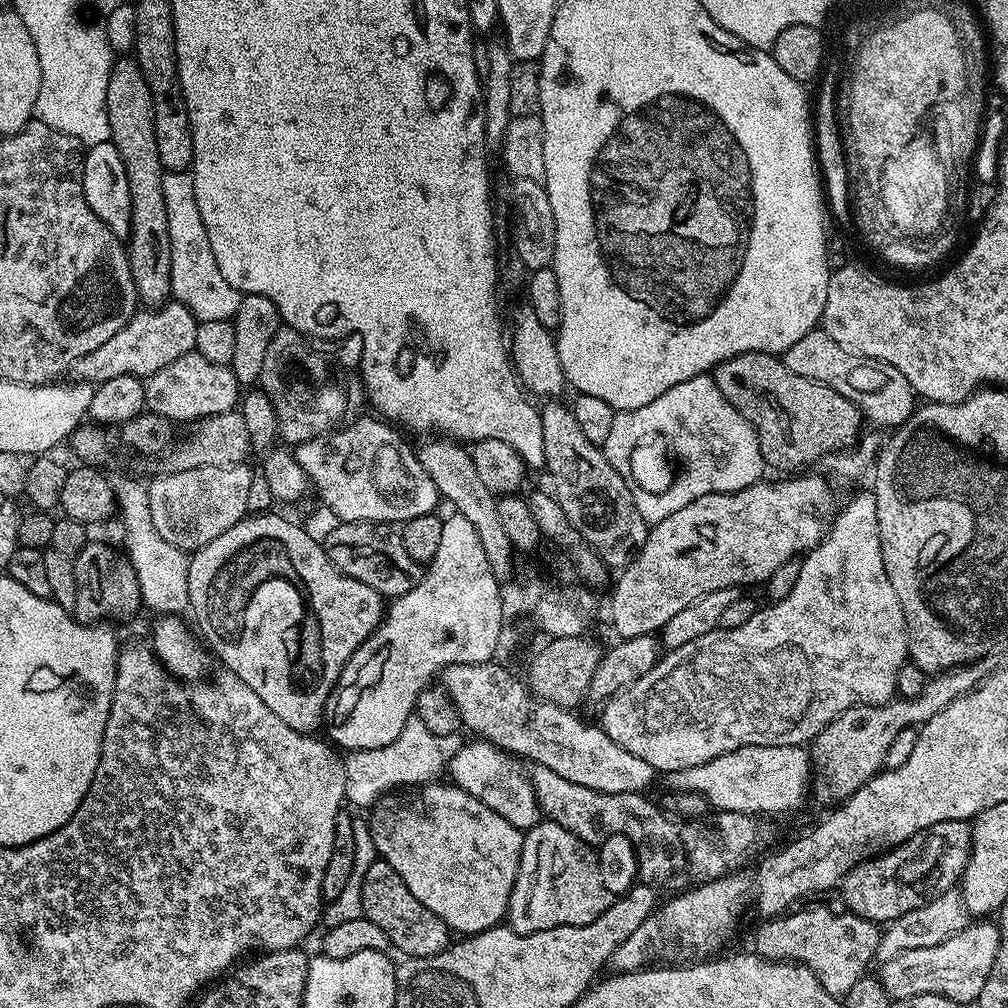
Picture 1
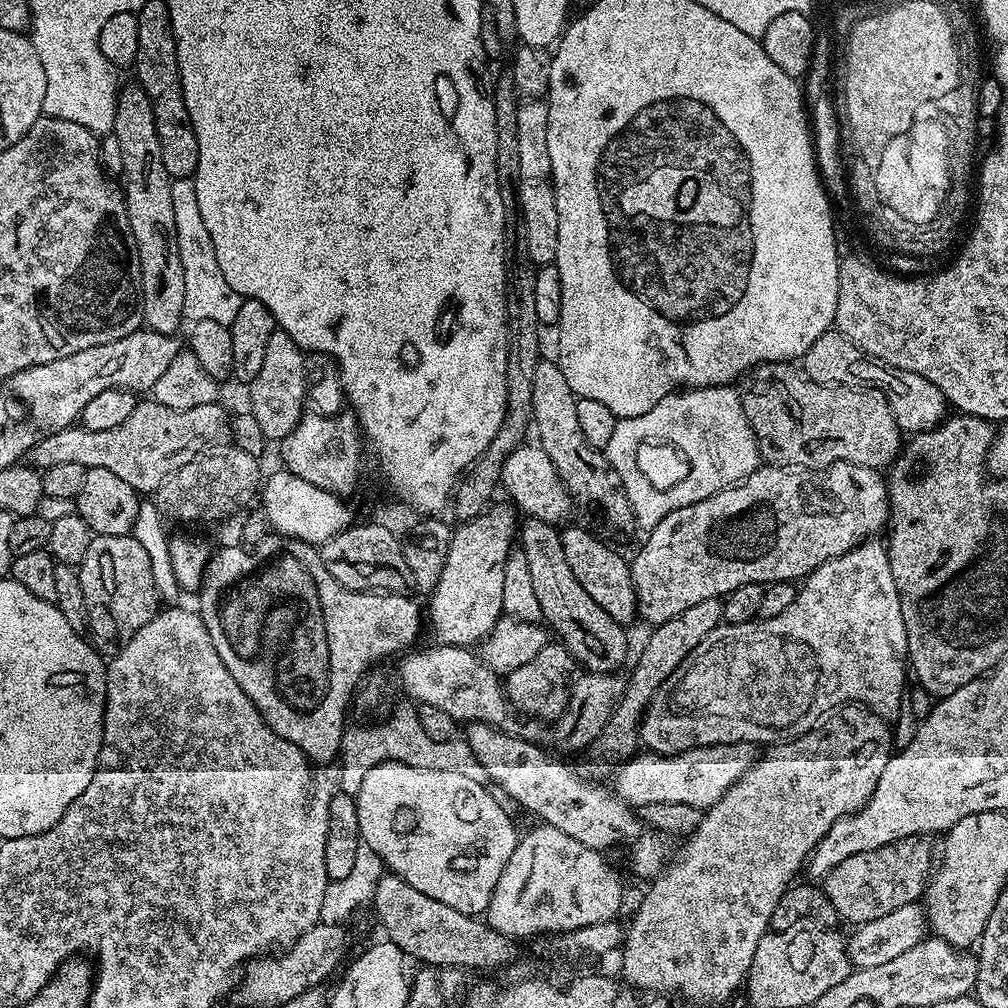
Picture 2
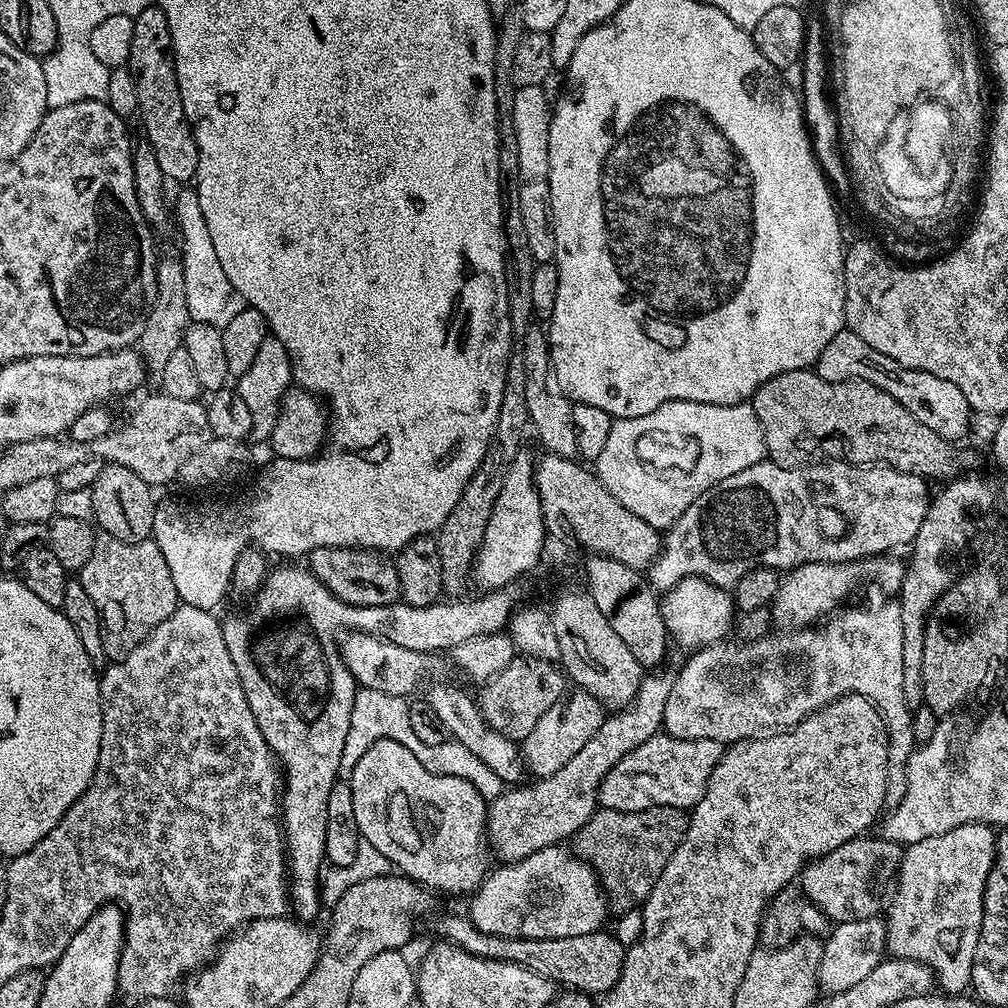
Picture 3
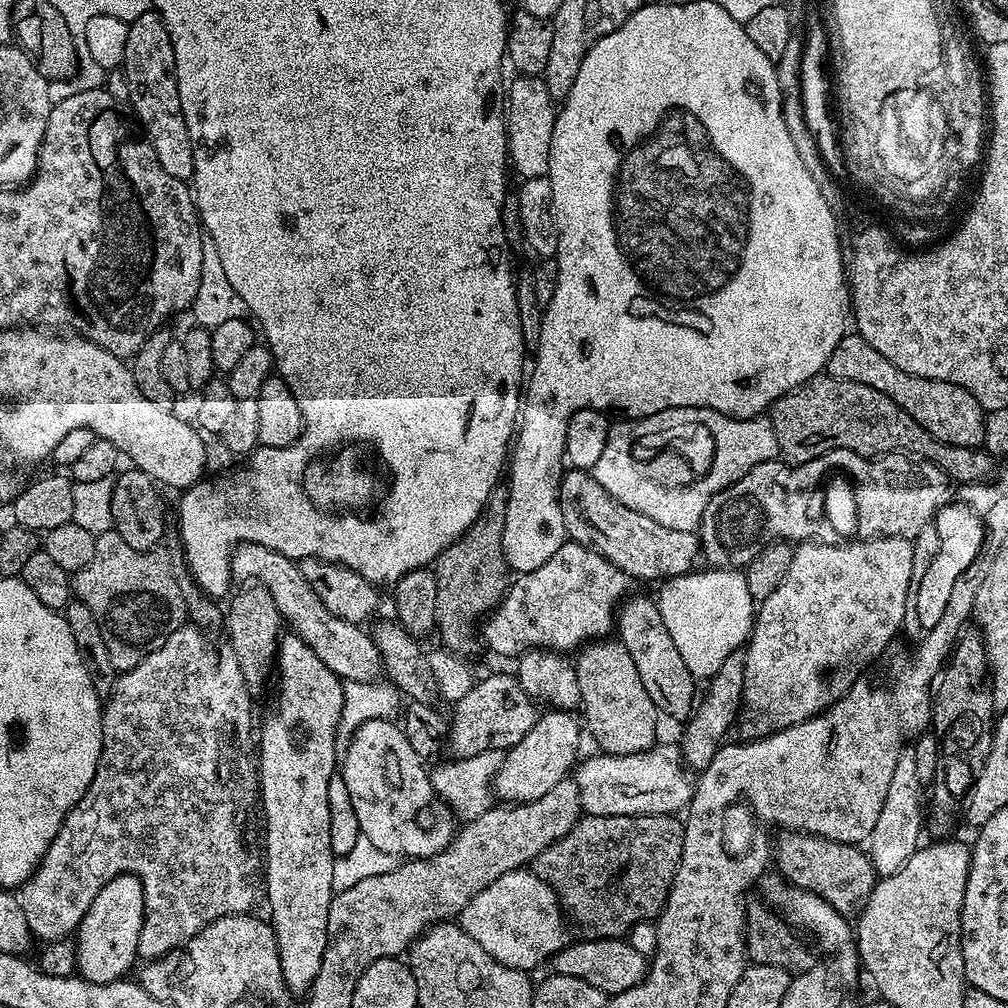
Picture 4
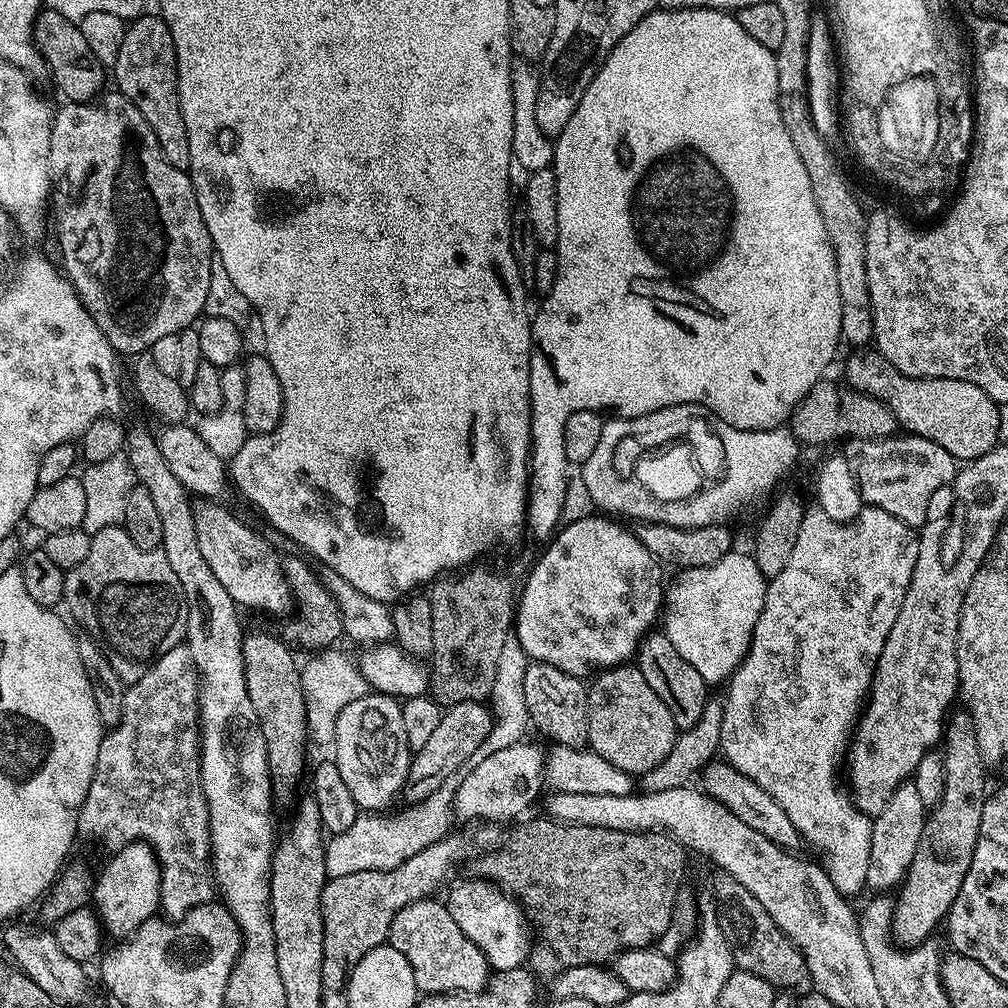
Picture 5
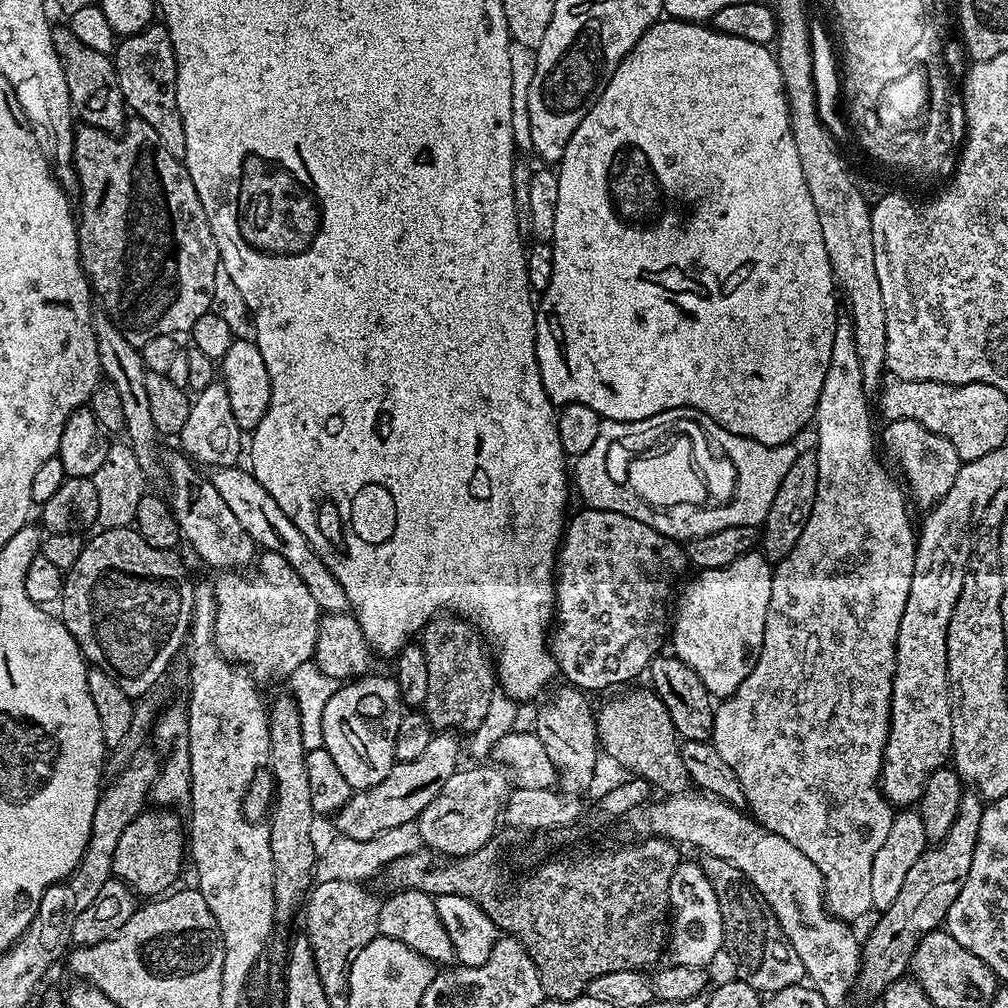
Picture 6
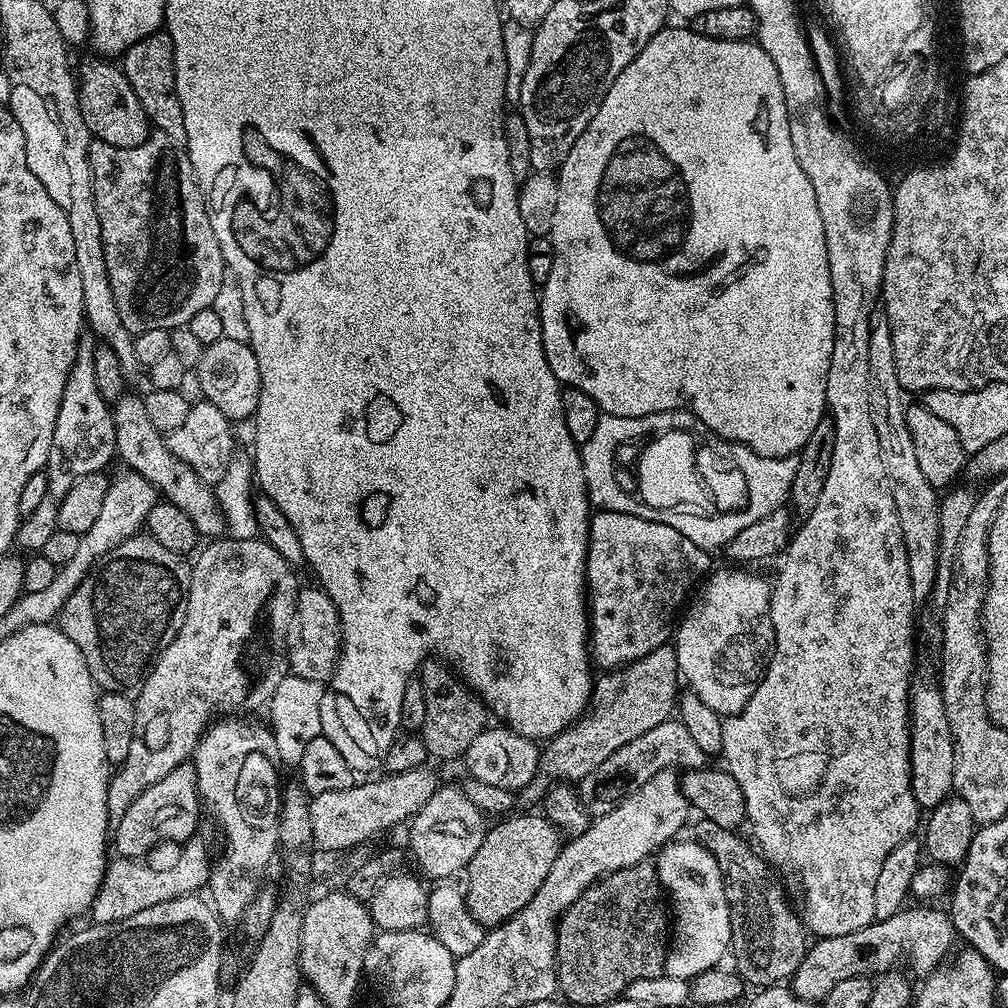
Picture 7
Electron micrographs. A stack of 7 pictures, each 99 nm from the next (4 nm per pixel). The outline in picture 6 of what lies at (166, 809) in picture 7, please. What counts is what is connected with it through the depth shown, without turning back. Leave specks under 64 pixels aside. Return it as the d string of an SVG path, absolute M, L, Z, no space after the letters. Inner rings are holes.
M145 810L126 826L118 847L114 850L112 874L144 898L156 898L167 893L180 876L180 867L186 864L186 828L172 810Z

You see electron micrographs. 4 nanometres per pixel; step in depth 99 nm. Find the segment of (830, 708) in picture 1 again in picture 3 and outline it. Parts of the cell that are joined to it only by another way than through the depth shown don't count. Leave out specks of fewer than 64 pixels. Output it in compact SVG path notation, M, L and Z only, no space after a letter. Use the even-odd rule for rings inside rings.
M895 599L885 600L888 600L885 604L872 604L869 608L845 607L819 626L780 630L775 633L777 636L769 634L753 644L717 642L693 651L689 655L692 657L672 680L670 698L666 698L663 731L683 740L714 738L731 746L737 740L786 732L840 696L864 696L876 707L884 729L888 731L887 803L899 804L906 794L908 763L918 741L914 736L913 710L906 704L902 690L902 614Z

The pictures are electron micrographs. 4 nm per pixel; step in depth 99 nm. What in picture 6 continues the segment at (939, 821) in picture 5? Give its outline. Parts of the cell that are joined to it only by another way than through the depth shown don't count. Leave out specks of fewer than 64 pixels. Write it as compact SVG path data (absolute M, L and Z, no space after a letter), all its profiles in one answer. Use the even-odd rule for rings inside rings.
M979 791L963 793L957 817L946 836L934 846L925 847L924 853L906 870L902 886L887 901L888 909L876 920L876 925L863 937L858 979L859 991L868 996L883 997L884 991L895 980L909 971L912 955L918 942L928 932L937 931L947 921L954 898L962 894L962 886L974 859L974 846L978 841L978 822L982 822L985 801Z

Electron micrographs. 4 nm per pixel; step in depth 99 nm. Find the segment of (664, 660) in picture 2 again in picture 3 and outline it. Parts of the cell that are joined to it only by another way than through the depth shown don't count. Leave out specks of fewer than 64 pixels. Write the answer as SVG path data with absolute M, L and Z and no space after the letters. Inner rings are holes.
M648 674L643 677L637 696L628 707L605 715L602 726L598 726L594 738L590 738L590 742L586 742L586 746L582 746L582 750L578 750L578 754L574 754L574 758L570 758L570 762L566 762L566 766L562 766L562 770L558 770L558 774L532 782L536 784L525 783L523 786L509 787L507 790L501 791L498 799L488 804L490 848L495 859L496 856L500 859L497 861L513 864L516 860L526 858L538 850L563 845L565 842L571 841L582 826L586 826L588 819L598 811L600 783L604 781L606 774L610 774L613 766L626 754L630 754L630 750L642 746L642 742L646 742L663 729L666 698L670 698L672 680L669 677L652 675L656 674Z

